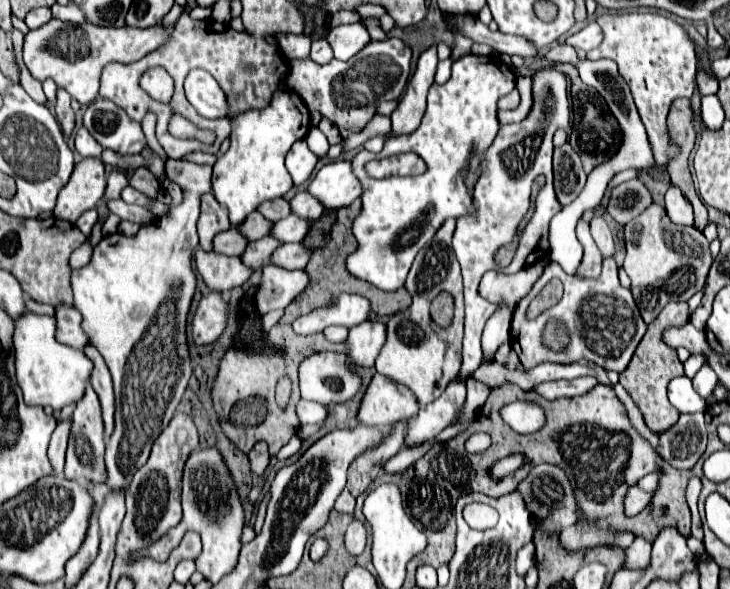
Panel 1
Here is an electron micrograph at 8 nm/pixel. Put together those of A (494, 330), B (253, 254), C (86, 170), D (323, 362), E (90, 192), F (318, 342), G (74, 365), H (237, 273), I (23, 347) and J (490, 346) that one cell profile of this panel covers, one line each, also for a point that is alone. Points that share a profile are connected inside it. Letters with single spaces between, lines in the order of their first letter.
A J
B
C E
D
F
G I
H

